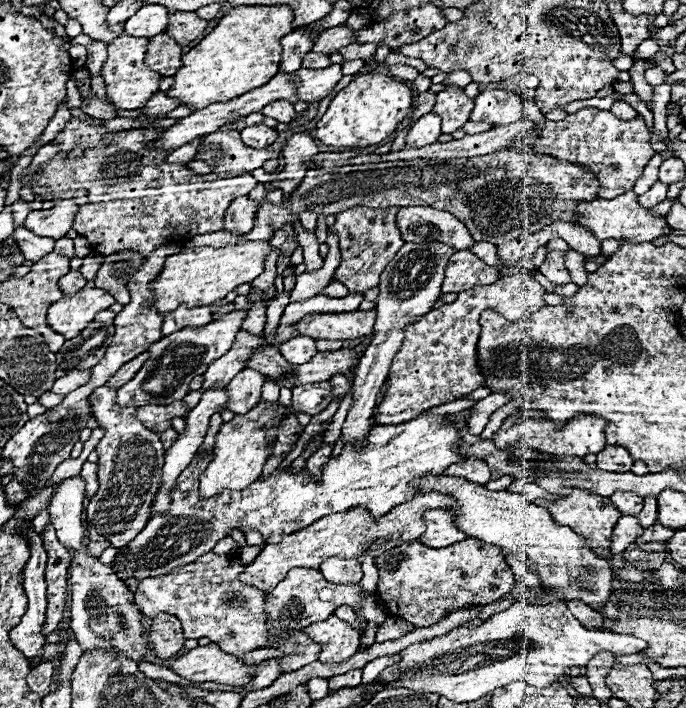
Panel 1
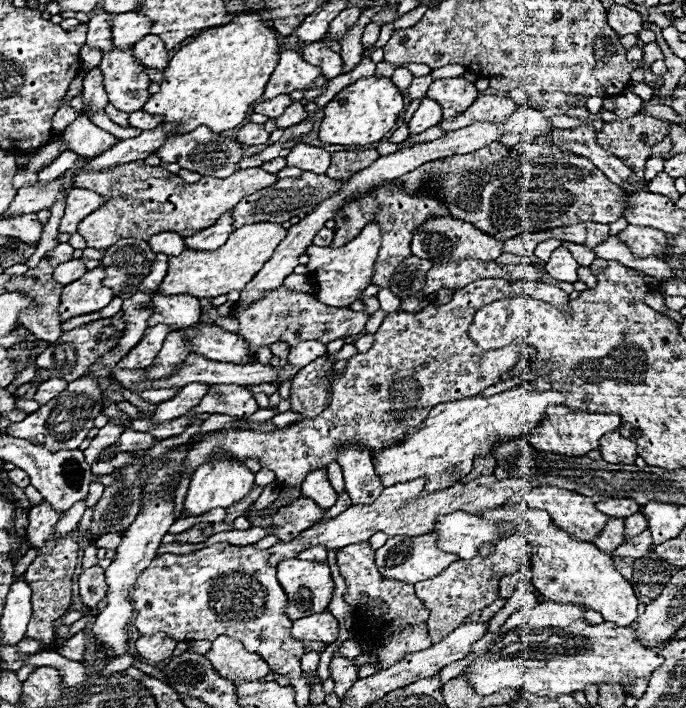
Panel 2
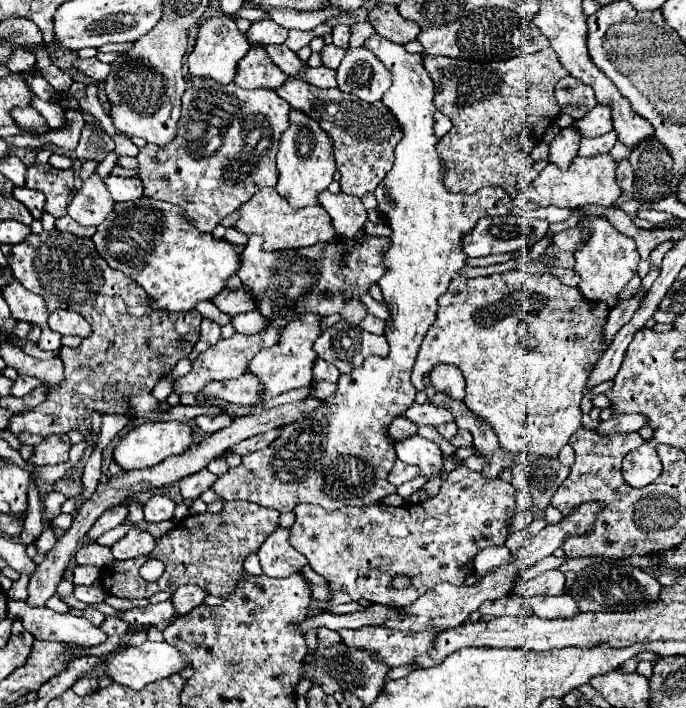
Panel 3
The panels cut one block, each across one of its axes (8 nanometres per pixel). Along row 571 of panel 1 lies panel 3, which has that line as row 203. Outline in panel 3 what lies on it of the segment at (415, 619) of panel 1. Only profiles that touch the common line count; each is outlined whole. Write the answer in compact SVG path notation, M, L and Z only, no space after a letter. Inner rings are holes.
M374 34L370 40L366 40L364 48L372 50L374 56L392 74L392 86L384 94L382 102L394 114L404 134L394 150L396 160L392 170L384 176L384 182L380 182L380 186L374 190L378 208L382 210L386 224L392 228L392 246L384 254L384 264L388 266L388 272L378 282L386 306L390 310L390 318L386 320L386 332L384 332L390 344L390 352L386 358L378 358L378 356L366 358L358 370L352 370L350 374L342 374L338 380L336 394L326 398L326 404L322 408L314 410L302 422L298 420L294 424L284 426L280 438L276 438L272 446L246 454L240 466L230 468L222 476L218 476L210 488L226 502L248 500L266 508L276 508L280 512L290 512L302 502L316 504L326 510L340 510L344 506L370 506L396 492L396 486L392 486L386 480L396 460L396 452L394 452L396 440L388 438L388 426L394 418L398 418L406 408L414 404L416 388L410 380L410 374L422 338L432 326L432 322L436 320L436 310L438 310L436 300L440 294L444 294L452 276L468 266L468 256L464 254L464 250L460 250L460 240L464 238L464 234L468 234L468 230L474 230L480 218L506 216L512 210L512 198L502 188L480 188L474 194L454 194L448 192L446 186L442 184L446 166L442 164L442 158L436 154L436 142L440 140L434 134L436 106L432 104L432 98L436 86L428 78L428 72L422 62L422 54L408 54L404 46L392 44L380 34Z

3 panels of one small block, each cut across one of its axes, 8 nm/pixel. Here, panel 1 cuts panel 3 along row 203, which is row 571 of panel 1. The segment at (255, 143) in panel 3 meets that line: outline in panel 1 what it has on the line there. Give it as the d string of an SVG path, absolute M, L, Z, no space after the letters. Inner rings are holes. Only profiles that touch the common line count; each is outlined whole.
M208 552L200 556L198 560L184 564L180 568L174 568L170 574L164 576L148 576L138 584L134 602L140 606L146 620L156 618L156 614L166 612L182 622L182 632L186 638L200 640L210 638L212 642L218 642L220 648L234 656L244 656L258 648L274 648L282 652L282 658L276 658L280 674L294 672L320 656L320 646L312 642L304 632L292 632L284 640L270 640L268 632L268 616L266 616L266 600L268 594L262 590L242 584L238 576L246 570L246 564L242 564L238 558L232 556L218 556L214 552Z

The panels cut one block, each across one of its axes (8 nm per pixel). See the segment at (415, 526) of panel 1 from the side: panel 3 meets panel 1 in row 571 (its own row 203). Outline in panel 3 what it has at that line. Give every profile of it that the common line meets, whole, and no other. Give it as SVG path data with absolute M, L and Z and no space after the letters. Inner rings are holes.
M264 188L260 190L254 198L250 198L244 206L240 206L240 220L234 224L240 232L244 234L262 234L264 236L264 250L286 250L286 248L302 248L302 246L312 246L318 242L330 242L336 238L336 230L332 224L332 218L322 206L308 206L308 208L292 208L280 194L276 194L276 188Z

